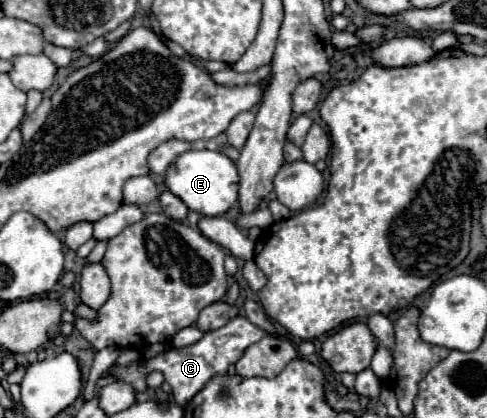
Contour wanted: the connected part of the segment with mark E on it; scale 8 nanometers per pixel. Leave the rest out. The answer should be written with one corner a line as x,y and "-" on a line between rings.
189,150
177,158
173,170
165,174
167,190
177,194
189,210
203,216
223,216
239,200
239,172
237,166
221,152
211,150

